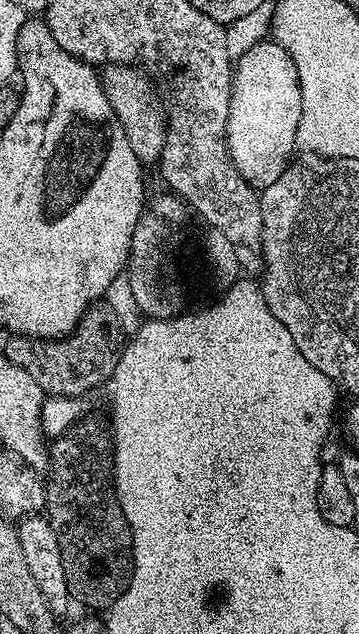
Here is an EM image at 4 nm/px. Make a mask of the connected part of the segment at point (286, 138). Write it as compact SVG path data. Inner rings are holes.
M267 38L252 46L248 54L237 57L232 72L226 141L236 170L254 189L272 186L284 174L296 152L301 117L300 78L285 50Z

